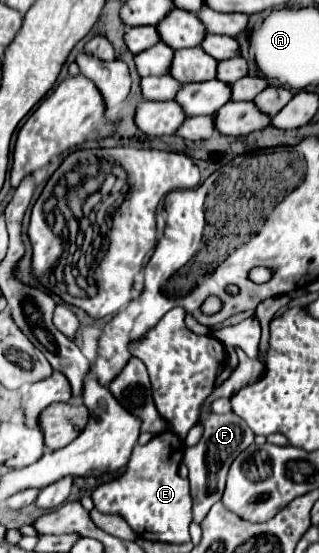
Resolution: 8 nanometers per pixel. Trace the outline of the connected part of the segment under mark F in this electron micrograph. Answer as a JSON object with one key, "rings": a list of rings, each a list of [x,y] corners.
{"rings":[[[204,407],[200,423],[204,423],[204,435],[198,441],[198,445],[188,447],[186,455],[184,455],[184,463],[190,471],[190,495],[194,501],[192,515],[194,515],[196,523],[202,523],[202,519],[206,517],[210,507],[216,501],[220,501],[220,497],[224,493],[226,473],[228,473],[228,467],[234,461],[234,457],[254,441],[252,429],[236,413],[216,415],[216,413],[206,413],[206,407]]]}

